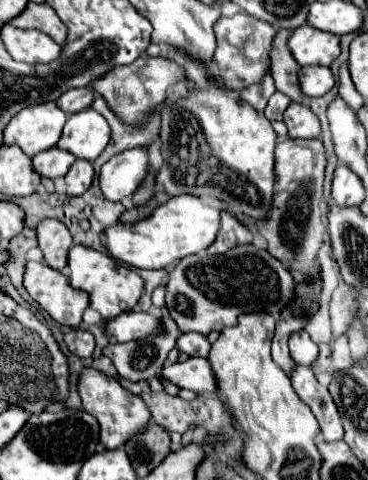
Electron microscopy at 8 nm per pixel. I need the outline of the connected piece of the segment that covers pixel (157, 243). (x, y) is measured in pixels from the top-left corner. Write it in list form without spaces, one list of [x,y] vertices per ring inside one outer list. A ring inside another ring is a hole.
[[[179,195],[171,197],[165,205],[157,207],[149,219],[143,219],[135,225],[113,225],[105,231],[107,235],[107,249],[109,253],[139,269],[165,269],[171,263],[199,253],[207,249],[219,231],[221,221],[221,209],[215,207],[215,203],[205,201],[197,195]]]

